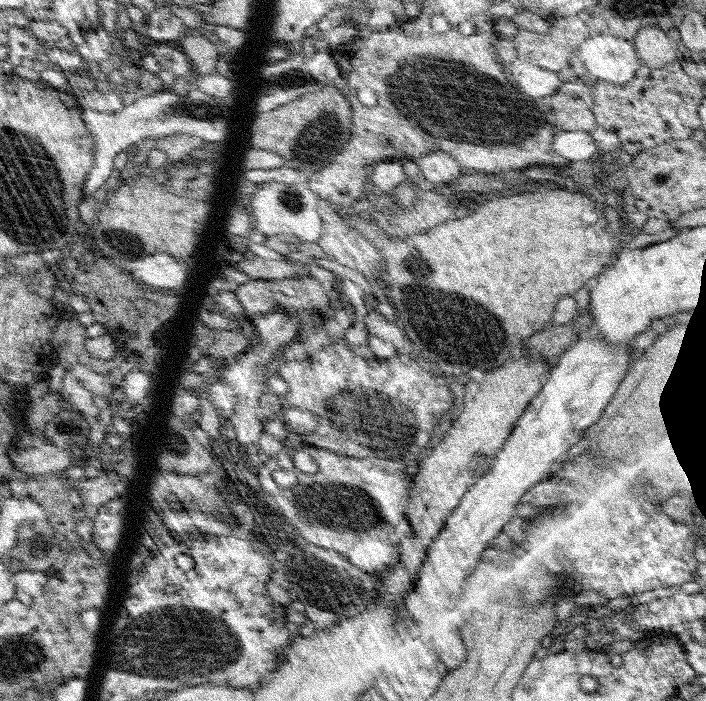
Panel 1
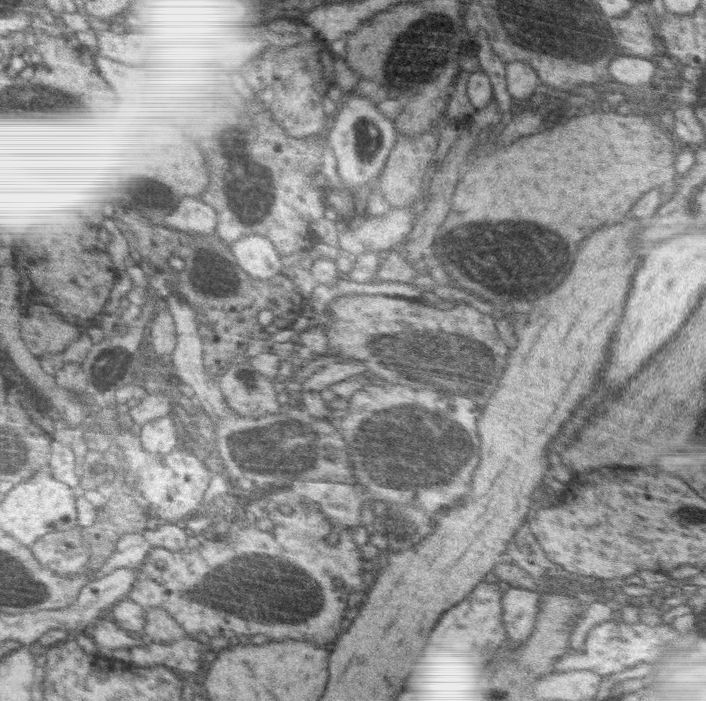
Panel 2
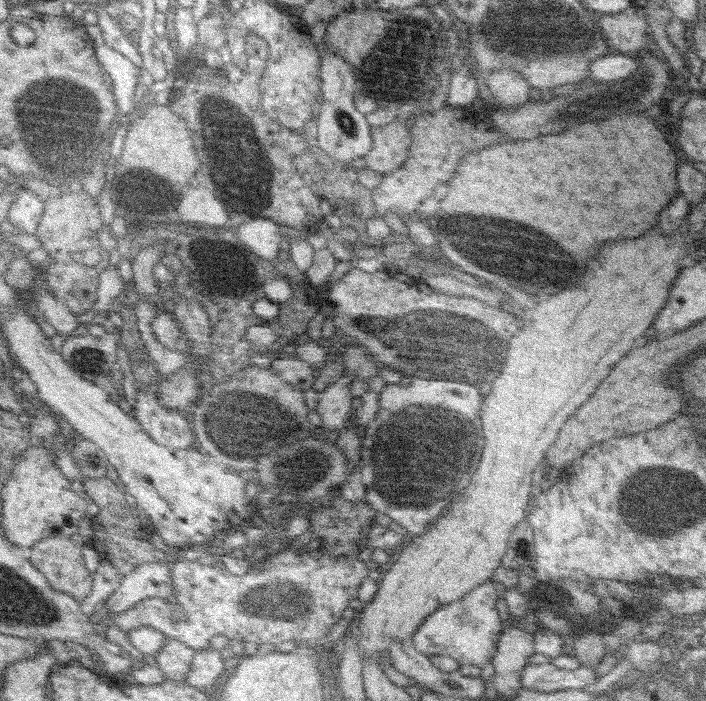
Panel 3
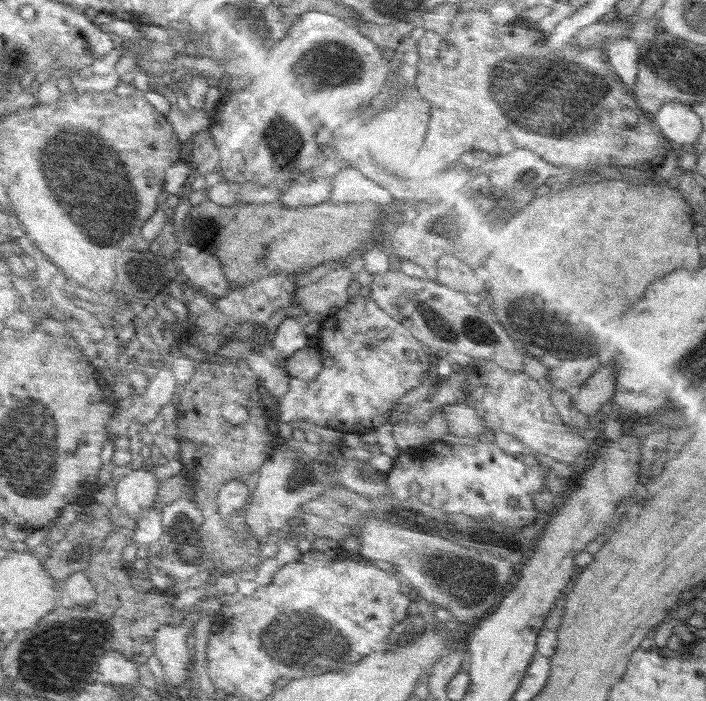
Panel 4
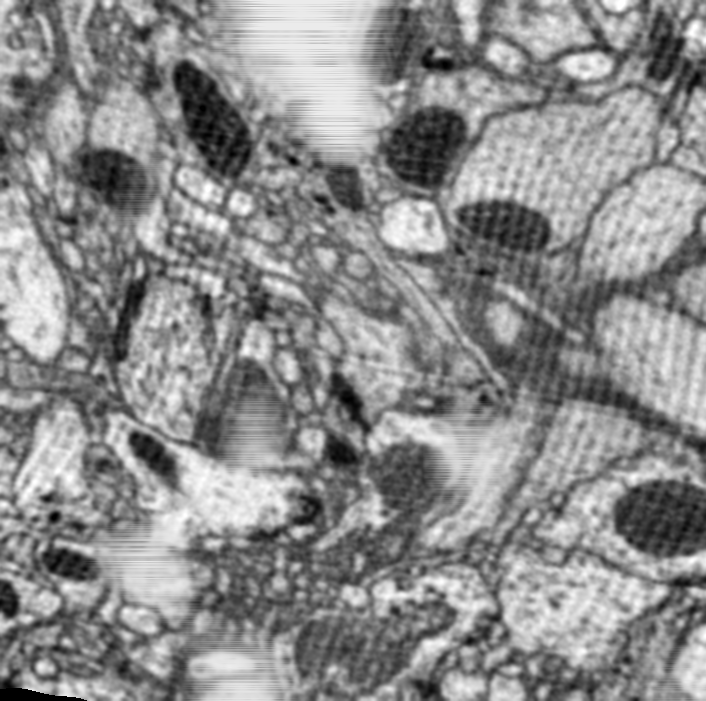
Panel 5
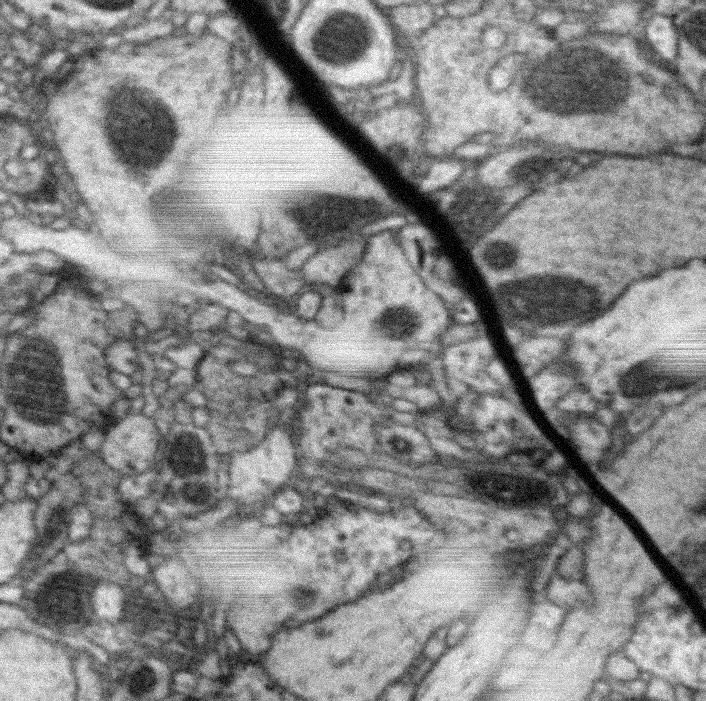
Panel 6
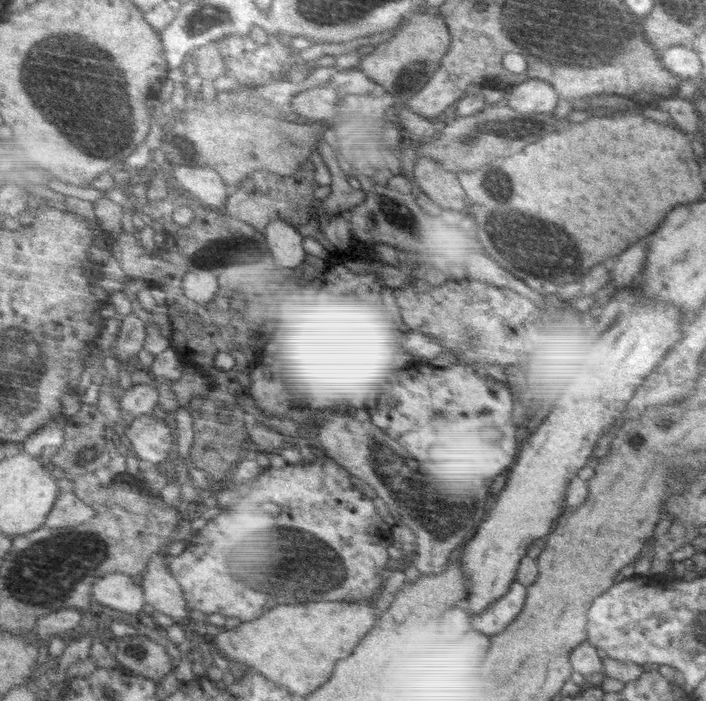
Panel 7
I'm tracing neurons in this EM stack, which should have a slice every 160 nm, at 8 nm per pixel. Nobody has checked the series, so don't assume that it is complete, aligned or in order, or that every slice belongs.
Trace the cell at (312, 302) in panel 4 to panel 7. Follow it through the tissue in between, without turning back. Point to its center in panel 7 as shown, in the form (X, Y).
(344, 197)

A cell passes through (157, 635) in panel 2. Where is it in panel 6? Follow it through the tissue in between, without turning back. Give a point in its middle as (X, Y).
(179, 588)

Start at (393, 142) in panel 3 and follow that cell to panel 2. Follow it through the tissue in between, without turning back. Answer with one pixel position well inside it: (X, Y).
(402, 180)

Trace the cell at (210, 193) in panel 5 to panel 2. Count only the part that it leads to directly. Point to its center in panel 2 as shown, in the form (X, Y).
(194, 214)

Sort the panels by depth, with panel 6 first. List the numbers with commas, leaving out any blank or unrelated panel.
6, 4, 7, 1, 2, 3, 5

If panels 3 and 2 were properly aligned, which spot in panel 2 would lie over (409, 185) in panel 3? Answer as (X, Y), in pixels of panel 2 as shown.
(419, 190)

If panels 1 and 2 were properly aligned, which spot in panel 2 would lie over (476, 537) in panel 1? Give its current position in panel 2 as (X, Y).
(548, 487)

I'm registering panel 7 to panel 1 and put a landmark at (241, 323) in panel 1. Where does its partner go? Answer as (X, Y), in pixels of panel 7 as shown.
(344, 250)

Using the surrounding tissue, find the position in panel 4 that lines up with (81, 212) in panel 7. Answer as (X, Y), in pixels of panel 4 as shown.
(89, 294)

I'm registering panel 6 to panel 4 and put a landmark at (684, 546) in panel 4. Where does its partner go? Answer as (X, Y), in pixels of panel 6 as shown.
(673, 513)

